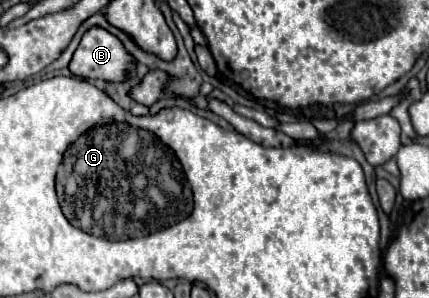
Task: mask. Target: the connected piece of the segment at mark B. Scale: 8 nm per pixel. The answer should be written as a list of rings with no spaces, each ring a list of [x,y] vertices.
[[[94,27],[82,37],[82,43],[68,67],[74,75],[84,79],[120,81],[128,71],[132,71],[132,67],[136,67],[136,63],[114,35]]]

